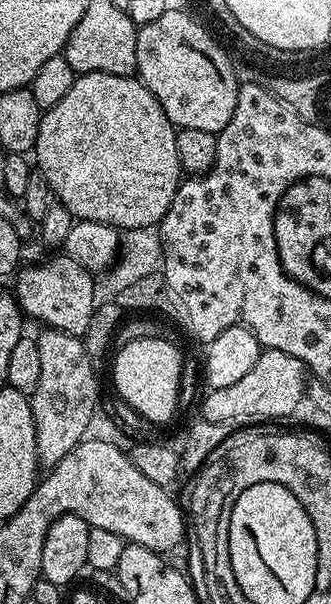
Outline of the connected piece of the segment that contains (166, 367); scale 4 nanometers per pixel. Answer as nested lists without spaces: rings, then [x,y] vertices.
[[[165,337],[130,341],[113,354],[114,385],[118,394],[151,423],[170,421],[178,409],[178,392],[182,389],[182,353]]]

